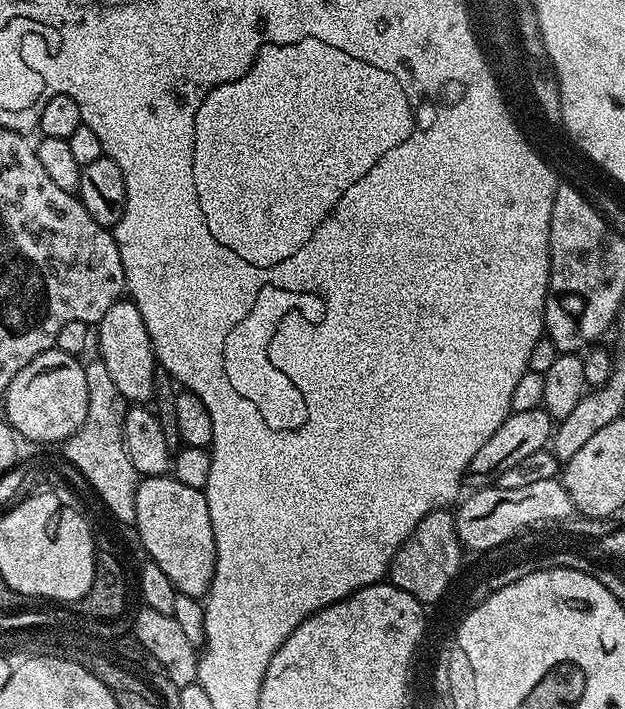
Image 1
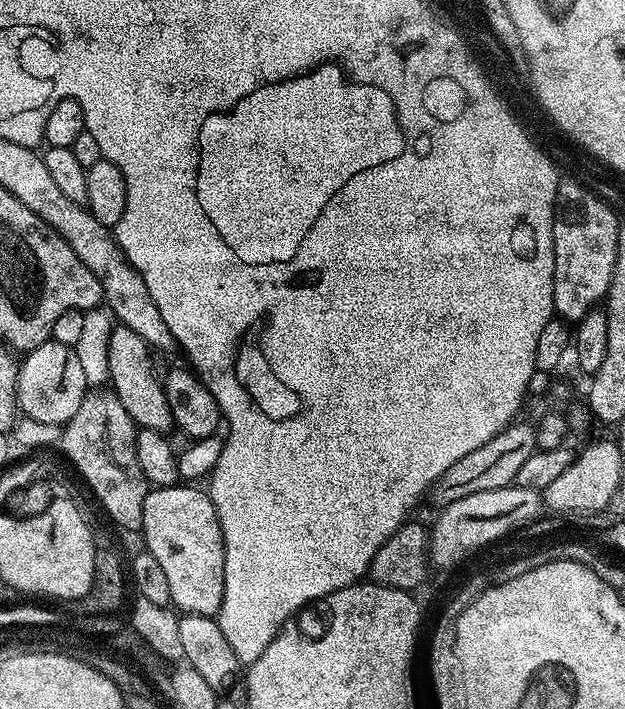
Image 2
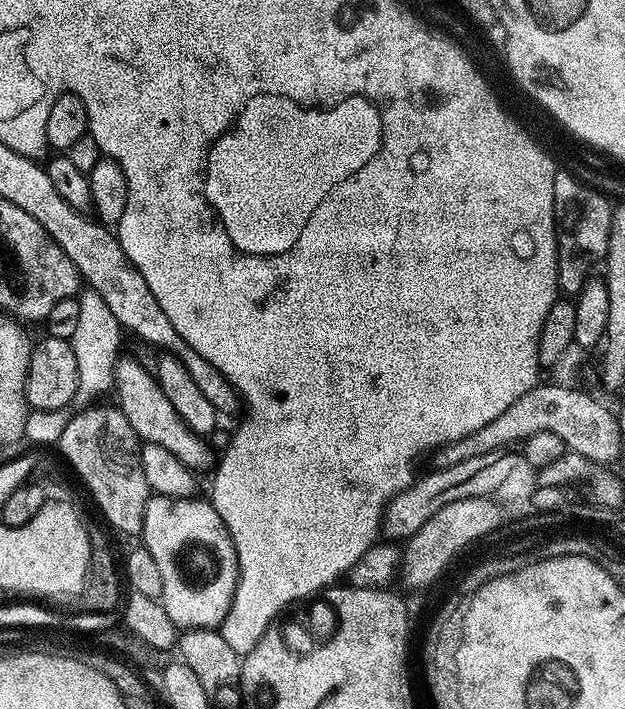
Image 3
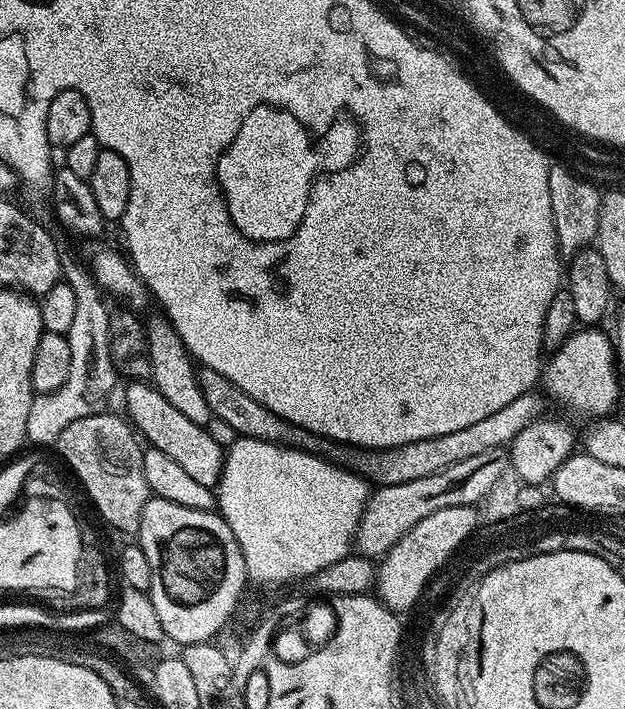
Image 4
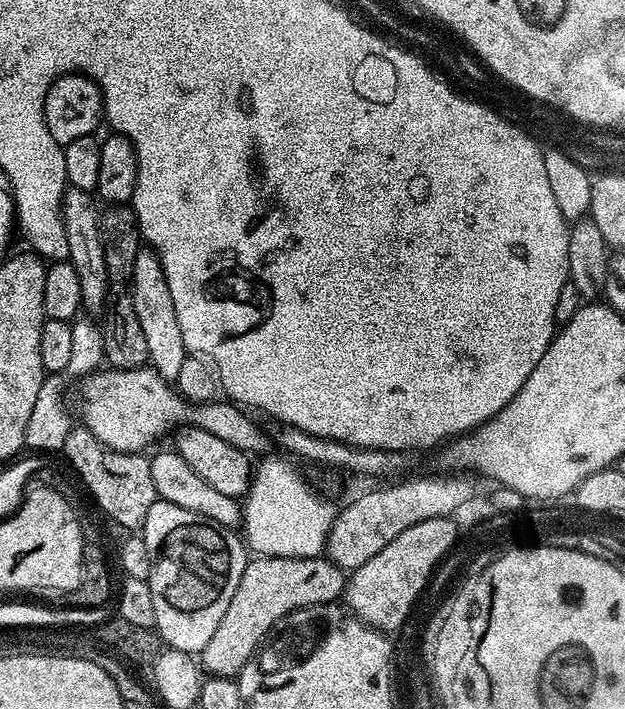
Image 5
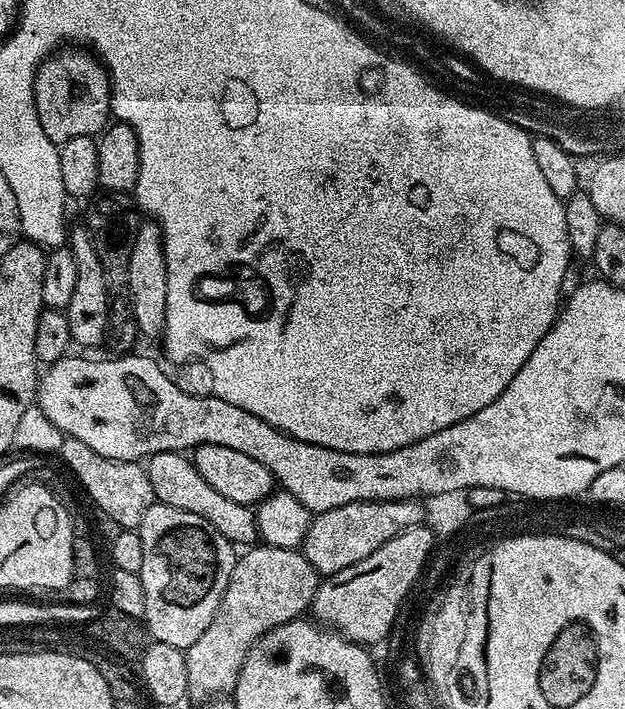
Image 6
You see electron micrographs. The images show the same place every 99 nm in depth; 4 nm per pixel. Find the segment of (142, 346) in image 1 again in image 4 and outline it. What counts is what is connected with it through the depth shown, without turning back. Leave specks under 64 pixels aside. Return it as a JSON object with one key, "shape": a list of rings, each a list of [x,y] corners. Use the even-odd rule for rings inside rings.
{"shape":[[[132,382],[124,392],[124,408],[133,429],[153,448],[174,458],[190,478],[196,479],[201,486],[215,489],[224,472],[225,445],[213,438],[211,431],[203,424],[190,422],[175,406],[170,406],[160,391],[148,382]]]}

